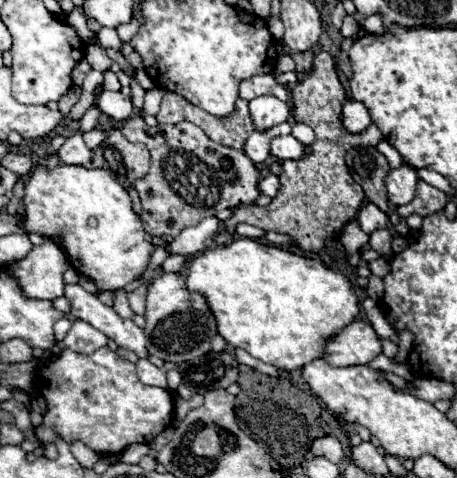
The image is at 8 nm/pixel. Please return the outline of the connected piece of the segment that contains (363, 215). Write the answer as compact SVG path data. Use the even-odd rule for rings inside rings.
M366 204L360 212L358 212L358 224L362 226L362 230L366 234L372 234L374 230L380 230L380 228L386 228L388 224L388 216L376 206L376 204Z

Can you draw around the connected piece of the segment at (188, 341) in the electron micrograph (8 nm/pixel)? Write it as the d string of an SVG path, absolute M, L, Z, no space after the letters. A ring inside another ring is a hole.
M162 274L150 284L144 316L144 332L148 336L150 354L174 364L182 364L208 354L212 338L218 334L216 318L210 312L206 298L200 292L190 292L186 288L184 274Z

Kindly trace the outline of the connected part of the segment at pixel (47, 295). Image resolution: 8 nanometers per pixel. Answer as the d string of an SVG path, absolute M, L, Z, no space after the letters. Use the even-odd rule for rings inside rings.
M60 236L44 238L44 244L34 246L26 258L8 266L28 298L54 300L64 294L64 272L70 268L68 254Z

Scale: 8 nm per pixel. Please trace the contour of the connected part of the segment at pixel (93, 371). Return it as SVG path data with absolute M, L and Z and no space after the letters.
M108 346L94 354L64 350L40 370L40 378L48 410L44 424L34 432L42 444L52 442L56 430L66 442L82 440L94 452L120 454L130 444L150 442L172 422L172 394L164 388L144 386L136 376L136 366L122 360Z

